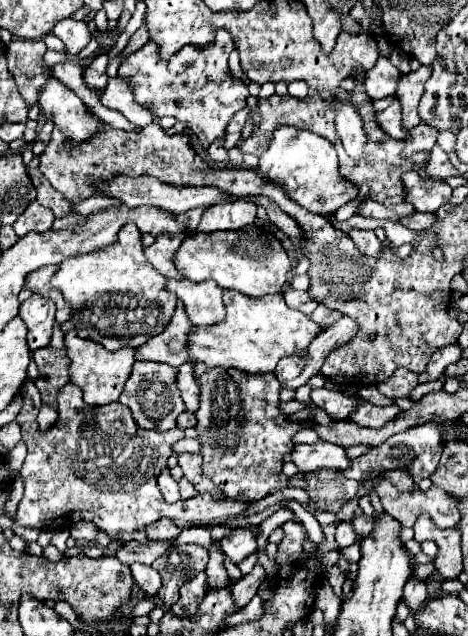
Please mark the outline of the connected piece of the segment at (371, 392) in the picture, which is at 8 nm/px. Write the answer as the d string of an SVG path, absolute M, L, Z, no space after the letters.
M363 385L358 389L358 394L370 403L378 406L388 406L394 404L394 400L379 393L375 385Z

